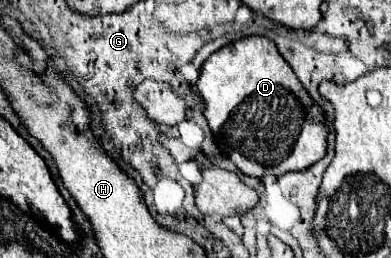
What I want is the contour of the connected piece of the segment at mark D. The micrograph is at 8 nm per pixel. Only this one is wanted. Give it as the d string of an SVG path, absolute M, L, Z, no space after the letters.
M243 37L215 51L201 67L197 91L215 143L249 177L305 171L325 157L327 125L293 69L265 37Z

